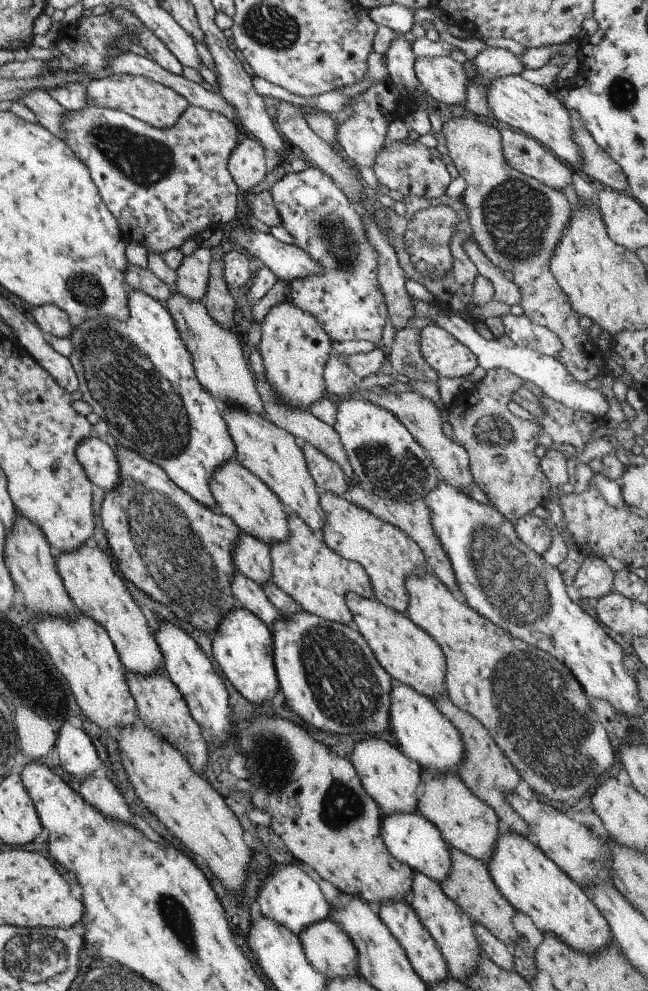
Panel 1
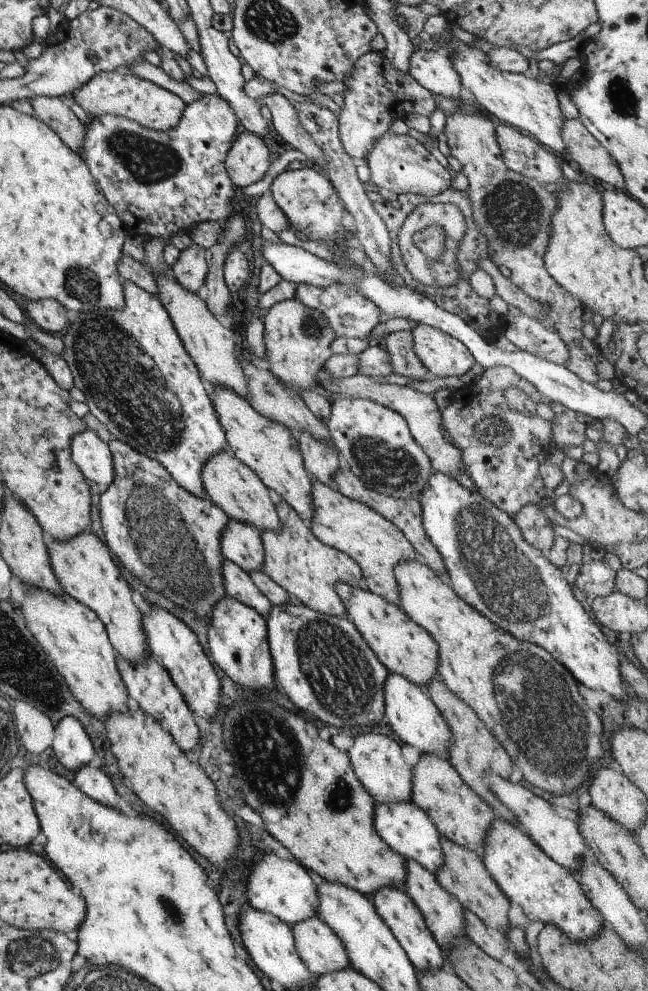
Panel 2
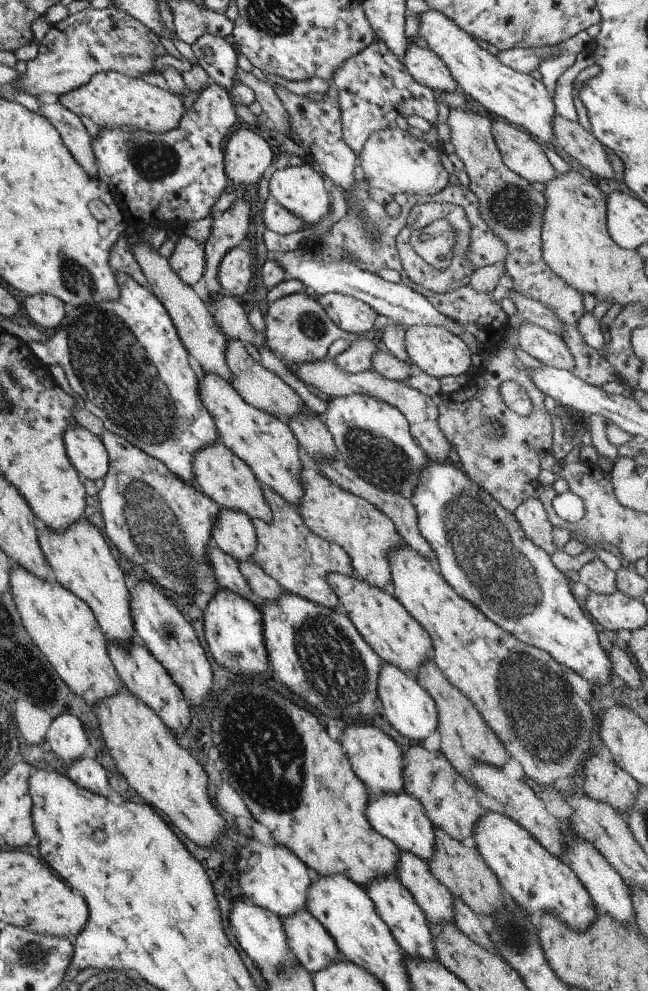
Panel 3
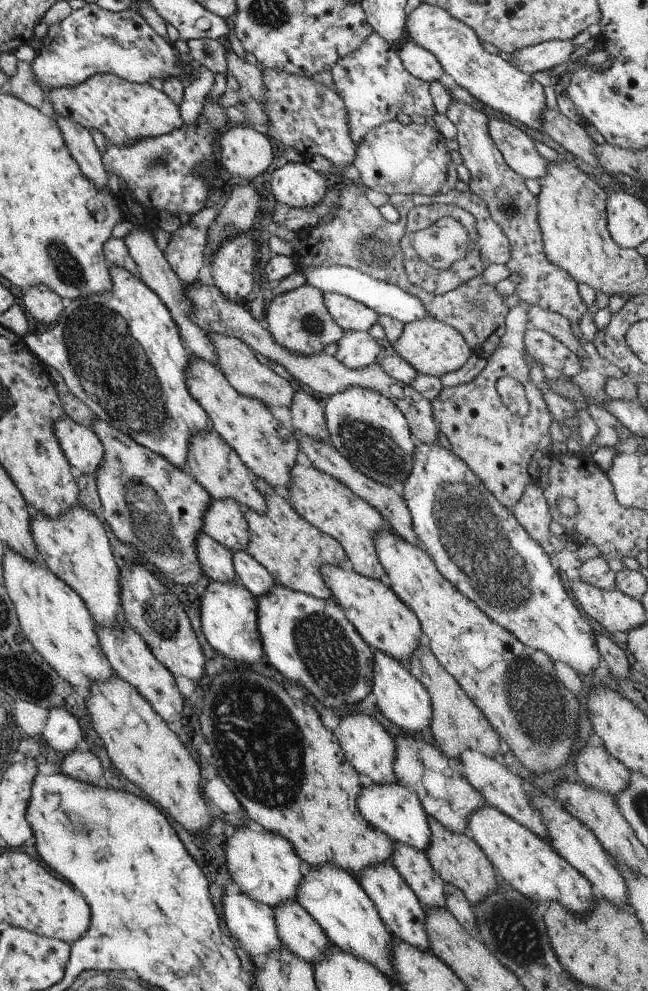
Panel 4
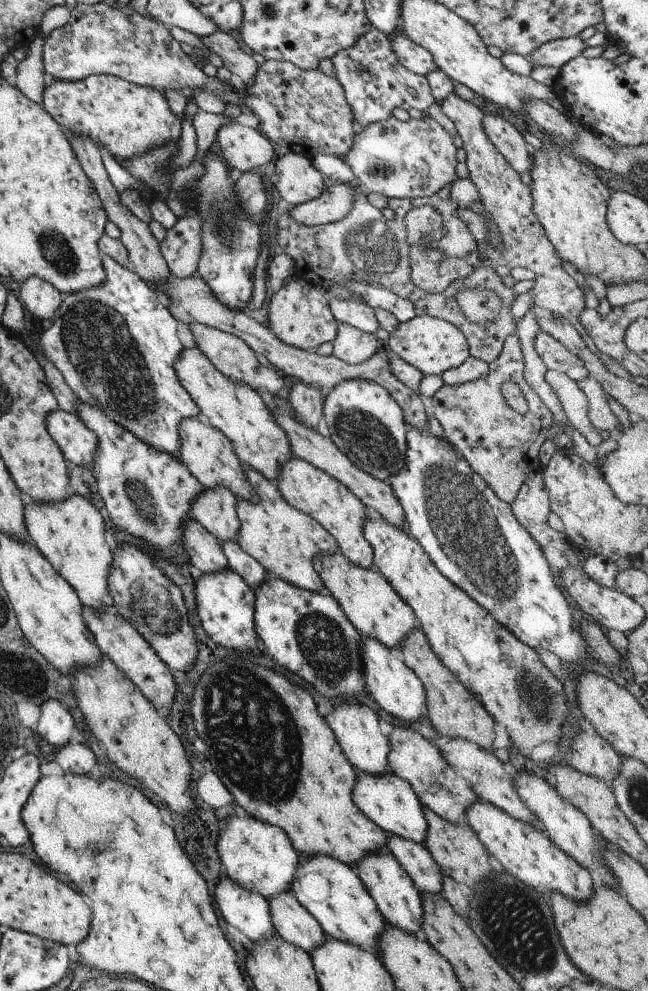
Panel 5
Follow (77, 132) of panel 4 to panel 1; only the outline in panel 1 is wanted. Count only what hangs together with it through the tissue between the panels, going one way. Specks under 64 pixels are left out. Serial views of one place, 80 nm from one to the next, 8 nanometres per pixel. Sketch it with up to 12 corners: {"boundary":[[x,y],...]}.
{"boundary":[[37,88],[18,101],[36,123],[63,141],[61,116],[66,111]]}

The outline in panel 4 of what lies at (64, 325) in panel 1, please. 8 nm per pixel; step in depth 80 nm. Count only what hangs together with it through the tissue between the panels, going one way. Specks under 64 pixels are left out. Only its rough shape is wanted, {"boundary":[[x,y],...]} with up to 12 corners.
{"boundary":[[42,284],[22,290],[18,303],[41,322],[55,322],[63,298]]}

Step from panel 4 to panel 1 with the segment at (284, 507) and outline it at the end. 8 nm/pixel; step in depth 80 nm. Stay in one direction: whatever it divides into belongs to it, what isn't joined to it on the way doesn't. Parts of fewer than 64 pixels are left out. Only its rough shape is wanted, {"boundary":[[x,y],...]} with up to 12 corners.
{"boundary":[[293,512],[269,549],[270,580],[304,612],[351,624],[346,592],[375,599]]}

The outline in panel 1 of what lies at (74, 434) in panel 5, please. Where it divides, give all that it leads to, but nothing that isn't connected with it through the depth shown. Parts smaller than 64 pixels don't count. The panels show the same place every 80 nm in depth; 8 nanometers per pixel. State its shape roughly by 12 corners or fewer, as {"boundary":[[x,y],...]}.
{"boundary":[[90,434],[74,453],[93,487],[107,492],[120,476],[114,450]]}

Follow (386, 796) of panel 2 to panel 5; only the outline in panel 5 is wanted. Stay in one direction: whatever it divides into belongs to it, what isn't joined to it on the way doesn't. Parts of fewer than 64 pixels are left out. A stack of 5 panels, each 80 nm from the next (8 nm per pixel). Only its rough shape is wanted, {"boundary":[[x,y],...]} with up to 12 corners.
{"boundary":[[366,705],[325,716],[357,773],[387,773],[387,737]]}

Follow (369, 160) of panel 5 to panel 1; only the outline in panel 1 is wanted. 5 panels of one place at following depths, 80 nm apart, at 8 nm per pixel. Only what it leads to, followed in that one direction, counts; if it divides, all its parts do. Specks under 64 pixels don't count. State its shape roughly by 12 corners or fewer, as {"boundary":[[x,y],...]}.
{"boundary":[[418,139],[374,156],[377,182],[424,202],[452,180]]}

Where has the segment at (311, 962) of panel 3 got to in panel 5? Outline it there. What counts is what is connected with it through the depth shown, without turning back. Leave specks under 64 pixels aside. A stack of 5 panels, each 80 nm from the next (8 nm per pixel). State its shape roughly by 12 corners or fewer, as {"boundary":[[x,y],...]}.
{"boundary":[[289,891],[267,900],[273,932],[307,954],[327,937]]}

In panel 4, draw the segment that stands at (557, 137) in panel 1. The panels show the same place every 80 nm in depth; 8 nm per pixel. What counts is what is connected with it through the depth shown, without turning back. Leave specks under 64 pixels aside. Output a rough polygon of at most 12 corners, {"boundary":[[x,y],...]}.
{"boundary":[[419,3],[407,39],[471,96],[541,130],[543,87],[466,24]]}

